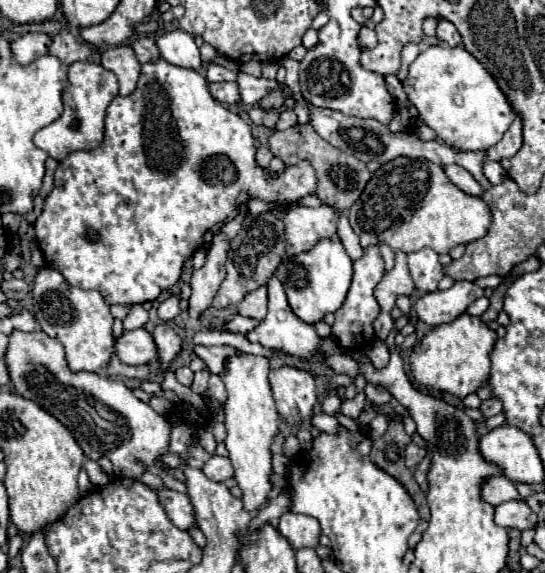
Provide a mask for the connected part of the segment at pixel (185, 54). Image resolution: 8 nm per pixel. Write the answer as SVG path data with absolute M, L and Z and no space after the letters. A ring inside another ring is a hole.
M184 30L166 32L166 34L156 38L156 44L160 48L160 56L166 62L170 62L174 66L190 68L190 70L200 70L200 66L202 66L200 50L194 44L192 34L188 34Z

